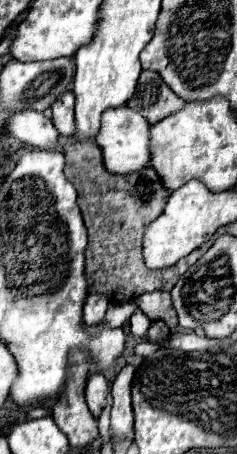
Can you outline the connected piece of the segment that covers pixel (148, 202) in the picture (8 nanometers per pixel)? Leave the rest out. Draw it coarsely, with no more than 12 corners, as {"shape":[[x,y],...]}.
{"shape":[[94,140],[64,146],[88,228],[86,282],[112,304],[170,292],[202,258],[150,270],[166,206],[154,168],[118,176]]}

